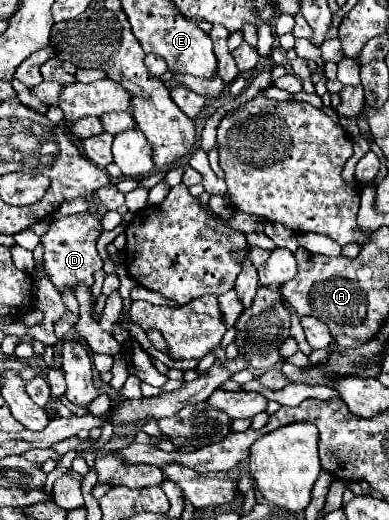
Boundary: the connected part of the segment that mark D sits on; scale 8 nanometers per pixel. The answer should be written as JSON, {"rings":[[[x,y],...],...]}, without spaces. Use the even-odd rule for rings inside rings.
{"rings":[[[77,213],[77,215],[69,215],[63,217],[59,221],[55,221],[53,225],[49,225],[47,235],[41,237],[41,243],[45,247],[45,269],[49,273],[51,283],[61,291],[63,285],[73,287],[75,283],[87,283],[93,285],[93,275],[95,271],[103,269],[103,259],[97,253],[97,239],[101,235],[101,223],[99,219],[95,219],[91,213]]]}

